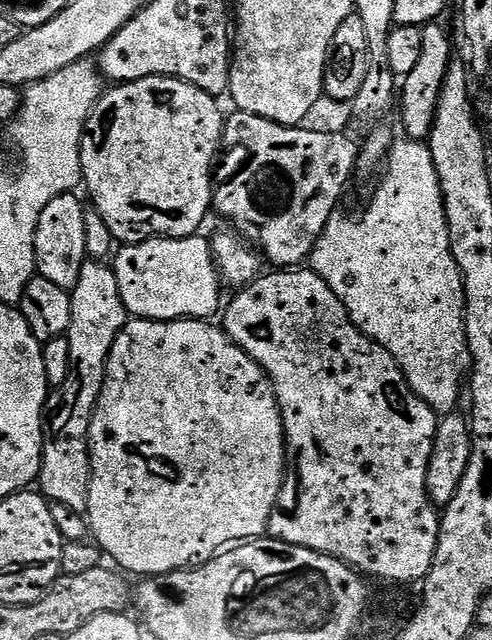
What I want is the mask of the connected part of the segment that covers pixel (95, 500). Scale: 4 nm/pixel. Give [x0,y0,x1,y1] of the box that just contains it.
[87,318,287,576]

